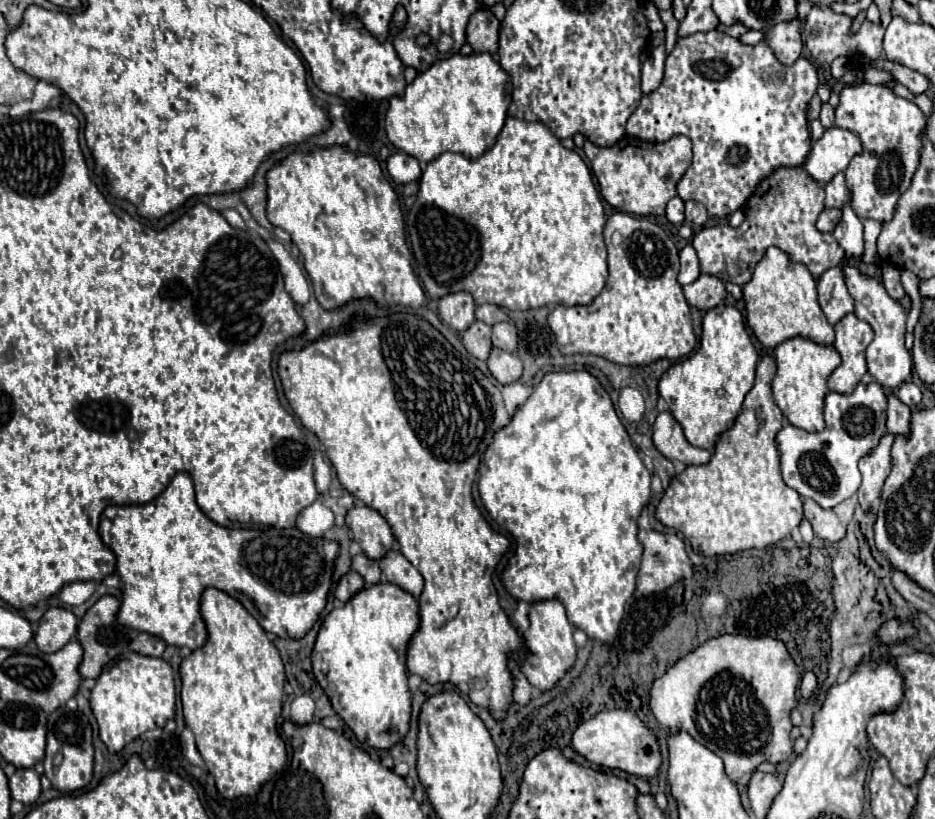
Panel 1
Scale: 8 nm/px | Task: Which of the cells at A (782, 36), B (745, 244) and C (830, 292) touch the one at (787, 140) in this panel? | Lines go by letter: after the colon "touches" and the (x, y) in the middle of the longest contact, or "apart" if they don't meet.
A: touches (775, 53)
B: touches (767, 176)
C: apart

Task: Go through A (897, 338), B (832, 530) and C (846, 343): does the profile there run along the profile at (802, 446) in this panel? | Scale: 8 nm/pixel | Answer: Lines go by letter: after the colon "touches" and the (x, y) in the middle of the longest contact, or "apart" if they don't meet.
A: touches (881, 385)
B: touches (817, 504)
C: touches (845, 394)

